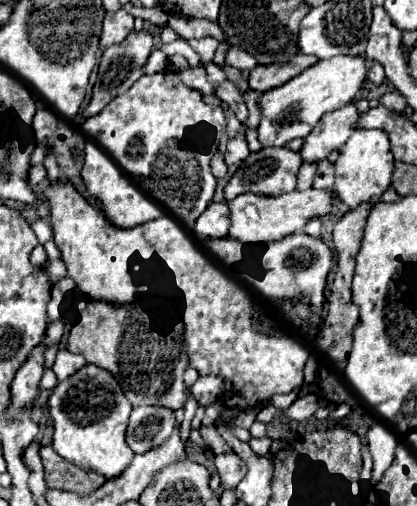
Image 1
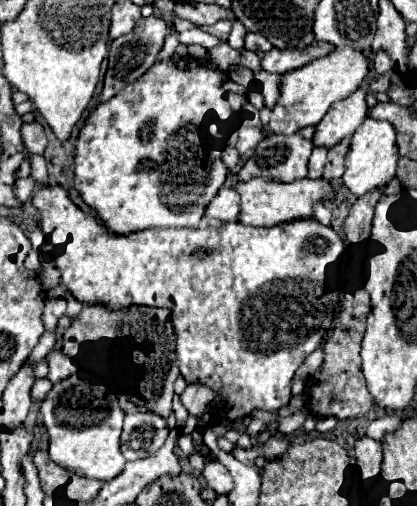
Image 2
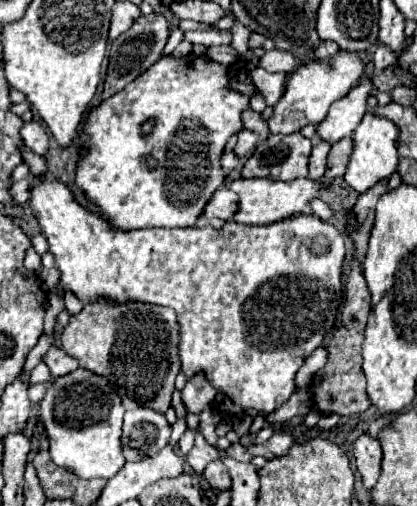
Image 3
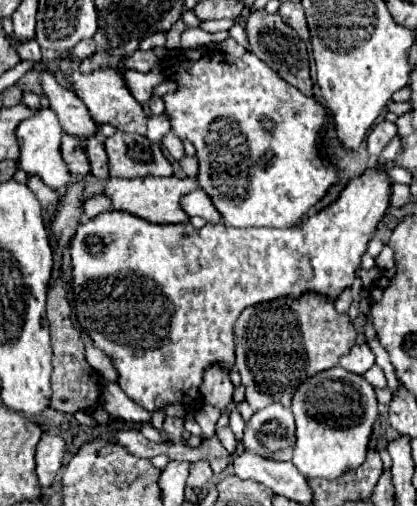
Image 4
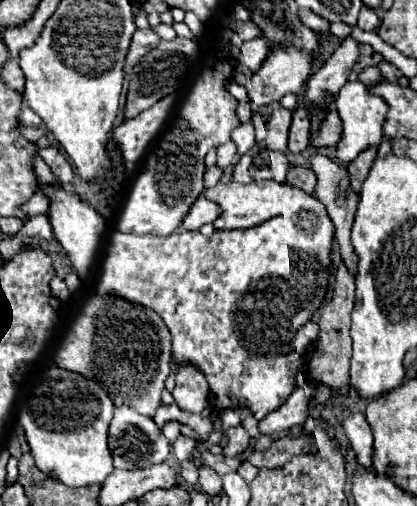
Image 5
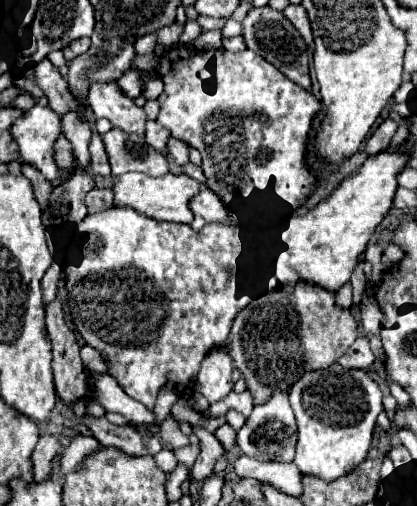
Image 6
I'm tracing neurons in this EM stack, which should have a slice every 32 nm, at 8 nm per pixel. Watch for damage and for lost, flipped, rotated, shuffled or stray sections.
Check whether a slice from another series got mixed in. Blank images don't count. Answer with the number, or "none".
none

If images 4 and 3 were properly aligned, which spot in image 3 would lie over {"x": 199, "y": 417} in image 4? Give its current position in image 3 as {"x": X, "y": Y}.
{"x": 217, "y": 417}

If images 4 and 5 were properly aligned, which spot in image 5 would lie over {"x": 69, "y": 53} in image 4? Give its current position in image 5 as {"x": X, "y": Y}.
{"x": 323, "y": 25}

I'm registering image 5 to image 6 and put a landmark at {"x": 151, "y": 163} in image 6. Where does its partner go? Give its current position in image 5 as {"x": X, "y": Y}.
{"x": 251, "y": 169}

